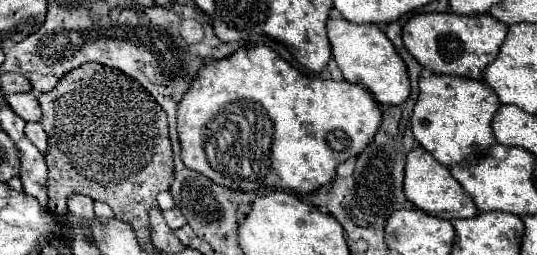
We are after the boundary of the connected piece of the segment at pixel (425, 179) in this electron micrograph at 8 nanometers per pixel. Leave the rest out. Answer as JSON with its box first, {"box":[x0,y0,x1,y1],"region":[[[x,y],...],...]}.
{"box":[404,148,478,220],"region":[[[414,148],[406,156],[406,172],[404,172],[404,194],[408,202],[412,202],[416,208],[434,214],[444,220],[452,218],[472,218],[478,214],[472,198],[462,190],[462,186],[454,180],[450,170],[442,166],[434,156],[430,156],[424,148]]]}

